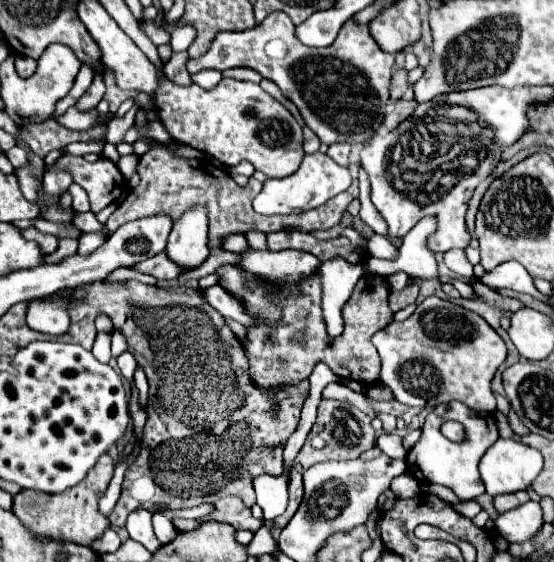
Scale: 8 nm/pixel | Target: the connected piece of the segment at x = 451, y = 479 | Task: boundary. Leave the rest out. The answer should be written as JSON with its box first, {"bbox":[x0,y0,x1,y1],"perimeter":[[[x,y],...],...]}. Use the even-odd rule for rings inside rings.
{"bbox":[406,401,498,501],"perimeter":[[[450,401],[444,405],[438,405],[428,417],[422,427],[422,437],[420,441],[410,449],[406,455],[406,465],[408,473],[416,477],[418,481],[426,483],[438,483],[450,487],[460,501],[470,501],[478,495],[484,493],[484,483],[478,473],[478,463],[484,455],[484,451],[498,439],[498,429],[496,429],[496,419],[490,413],[476,413],[470,407],[466,407],[460,401]],[[446,421],[458,421],[464,425],[468,439],[462,443],[452,443],[448,441],[442,433],[440,427]]]}

